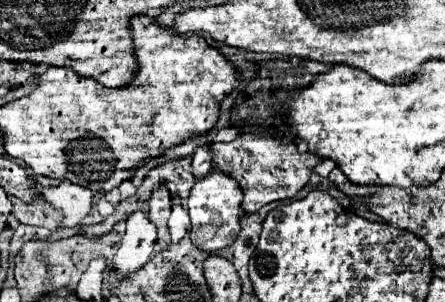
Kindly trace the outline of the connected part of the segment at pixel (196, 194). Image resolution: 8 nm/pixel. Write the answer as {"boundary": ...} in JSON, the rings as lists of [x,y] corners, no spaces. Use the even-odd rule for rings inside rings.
{"boundary":[[[212,169],[202,181],[196,181],[188,199],[188,211],[192,219],[190,233],[192,243],[206,253],[228,247],[240,233],[240,203],[242,203],[240,185],[222,171]]]}

